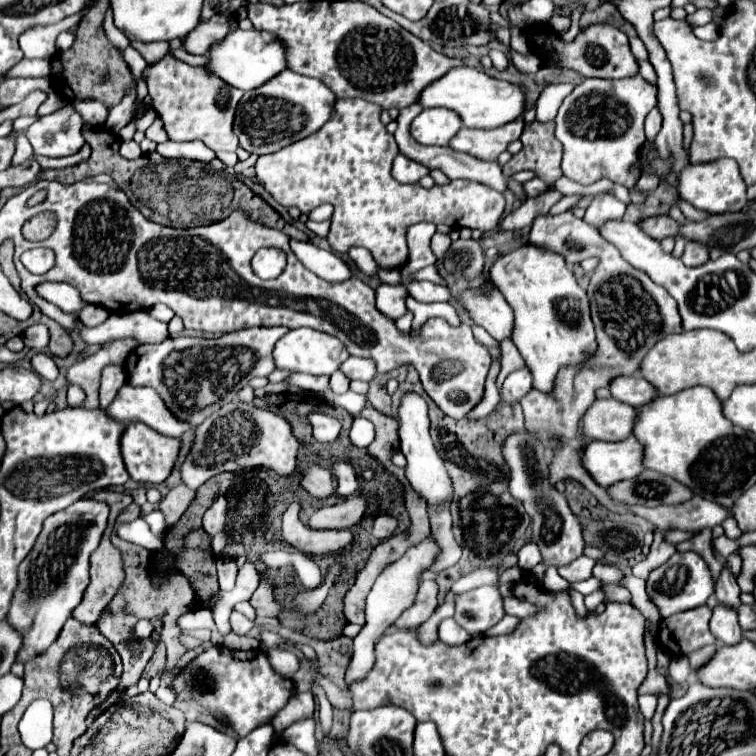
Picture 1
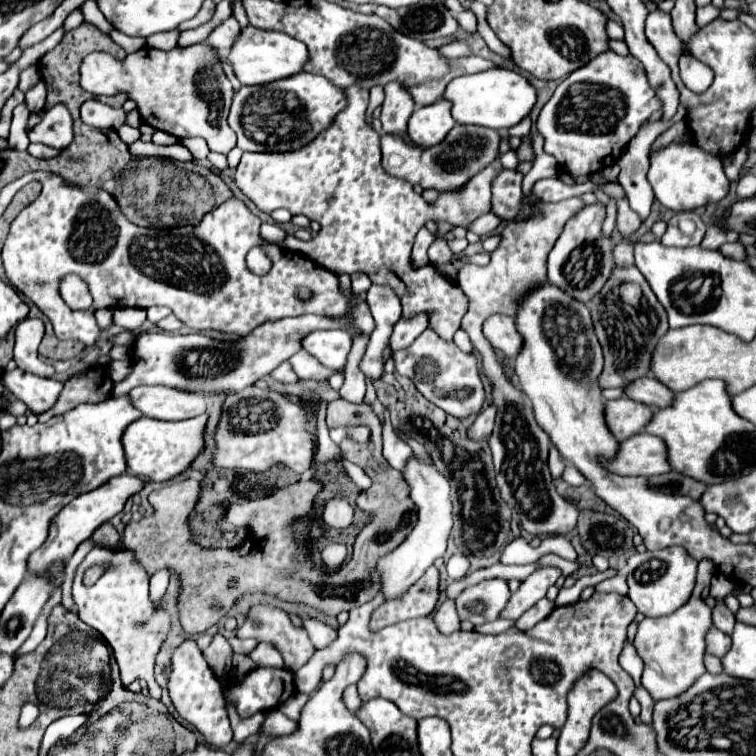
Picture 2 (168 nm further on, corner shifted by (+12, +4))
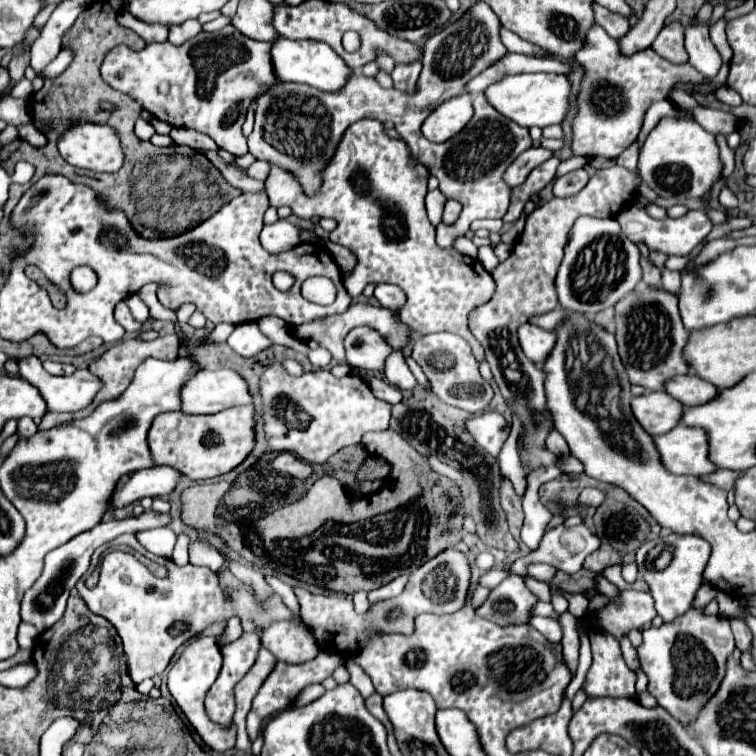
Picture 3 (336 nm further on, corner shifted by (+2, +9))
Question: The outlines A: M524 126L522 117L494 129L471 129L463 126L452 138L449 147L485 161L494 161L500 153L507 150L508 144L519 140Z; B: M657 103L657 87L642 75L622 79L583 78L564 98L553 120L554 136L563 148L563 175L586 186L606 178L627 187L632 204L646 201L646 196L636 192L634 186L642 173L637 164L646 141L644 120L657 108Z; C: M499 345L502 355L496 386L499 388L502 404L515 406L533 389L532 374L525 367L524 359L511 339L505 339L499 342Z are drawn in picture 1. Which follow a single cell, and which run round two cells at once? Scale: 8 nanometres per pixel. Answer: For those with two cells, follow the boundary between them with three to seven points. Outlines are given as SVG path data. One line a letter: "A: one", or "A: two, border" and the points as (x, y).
A: one
B: one
C: two, border (524, 367), (521, 366), (512, 370), (499, 387)

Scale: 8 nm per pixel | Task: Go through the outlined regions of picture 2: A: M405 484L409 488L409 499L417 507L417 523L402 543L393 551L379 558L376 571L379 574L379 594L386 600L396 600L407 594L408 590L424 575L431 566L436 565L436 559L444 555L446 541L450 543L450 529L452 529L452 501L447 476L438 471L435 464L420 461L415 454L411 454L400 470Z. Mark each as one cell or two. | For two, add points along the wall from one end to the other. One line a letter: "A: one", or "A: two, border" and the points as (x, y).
A: one

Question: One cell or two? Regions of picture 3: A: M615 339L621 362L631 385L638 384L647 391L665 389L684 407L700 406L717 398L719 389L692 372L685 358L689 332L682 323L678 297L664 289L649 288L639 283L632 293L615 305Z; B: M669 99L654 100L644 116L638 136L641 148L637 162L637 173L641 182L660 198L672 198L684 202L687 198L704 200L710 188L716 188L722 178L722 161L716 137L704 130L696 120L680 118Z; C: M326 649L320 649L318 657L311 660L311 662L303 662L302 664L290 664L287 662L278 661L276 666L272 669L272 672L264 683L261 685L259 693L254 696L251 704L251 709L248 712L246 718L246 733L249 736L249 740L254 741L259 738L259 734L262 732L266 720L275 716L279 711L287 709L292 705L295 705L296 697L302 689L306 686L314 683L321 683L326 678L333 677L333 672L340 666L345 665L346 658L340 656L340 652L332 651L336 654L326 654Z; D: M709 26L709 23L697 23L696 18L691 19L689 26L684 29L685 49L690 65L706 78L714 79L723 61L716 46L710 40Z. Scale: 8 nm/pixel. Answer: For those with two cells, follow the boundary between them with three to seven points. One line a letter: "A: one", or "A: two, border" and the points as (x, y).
A: two, border (691, 372), (672, 377), (665, 383), (665, 388)
B: two, border (676, 115), (667, 114), (663, 116), (651, 128), (641, 145)
C: one
D: one

